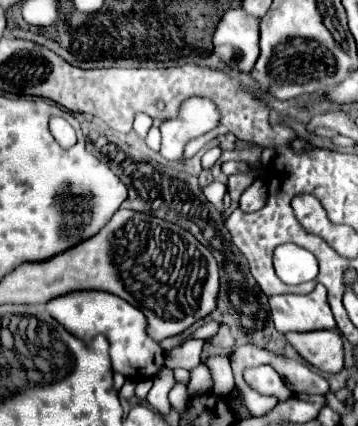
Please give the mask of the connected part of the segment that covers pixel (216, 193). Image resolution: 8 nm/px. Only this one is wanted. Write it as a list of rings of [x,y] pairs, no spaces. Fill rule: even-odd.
[[[213,180],[207,188],[203,188],[203,192],[205,192],[205,196],[207,196],[209,200],[213,200],[213,204],[215,204],[215,206],[219,206],[221,216],[225,218],[225,214],[223,214],[223,206],[221,206],[221,200],[223,200],[223,196],[225,196],[225,192],[227,192],[227,186],[225,186],[223,182]]]

